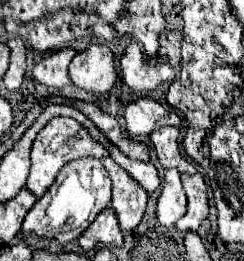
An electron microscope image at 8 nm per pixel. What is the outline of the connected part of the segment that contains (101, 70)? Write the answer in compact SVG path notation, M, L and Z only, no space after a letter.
M92 44L88 50L72 58L68 74L78 88L94 94L106 94L116 82L114 56L108 46Z

